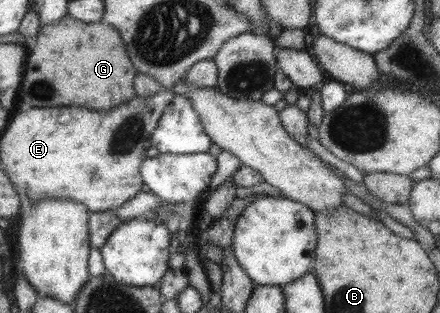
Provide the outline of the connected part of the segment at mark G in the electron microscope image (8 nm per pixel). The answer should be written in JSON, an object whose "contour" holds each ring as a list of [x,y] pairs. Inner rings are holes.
{"contour":[[[64,17],[62,23],[42,26],[38,31],[33,47],[28,50],[25,72],[18,88],[18,96],[32,107],[88,107],[94,111],[112,111],[120,103],[137,97],[134,88],[136,69],[128,59],[126,45],[122,43],[118,31],[104,23],[86,25],[72,17]]]}

